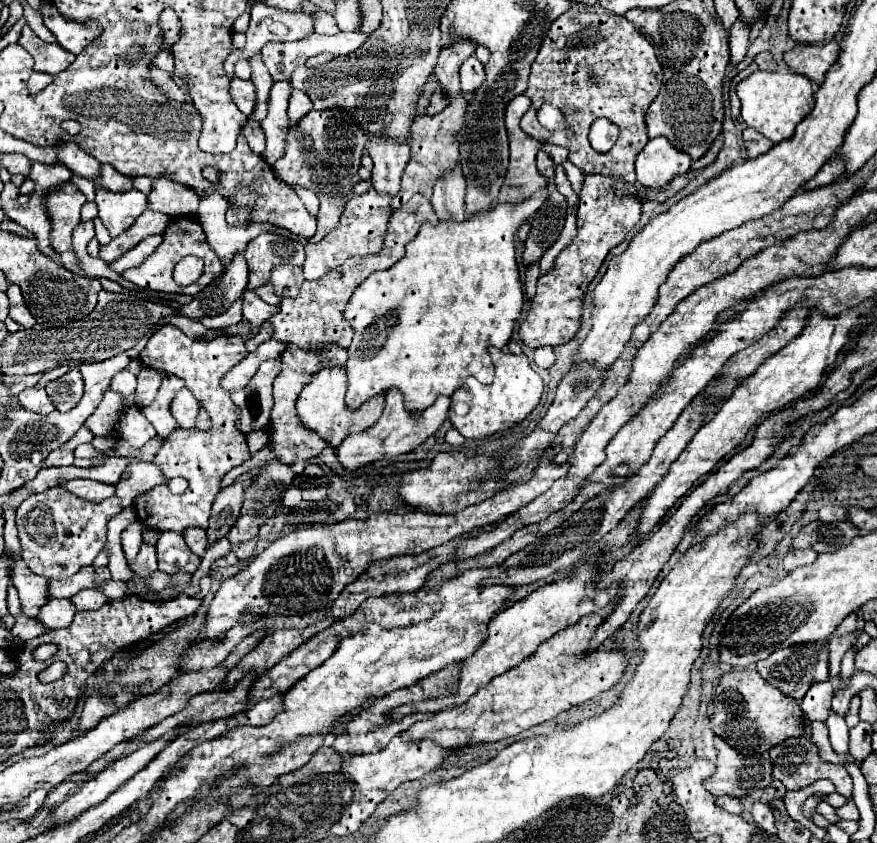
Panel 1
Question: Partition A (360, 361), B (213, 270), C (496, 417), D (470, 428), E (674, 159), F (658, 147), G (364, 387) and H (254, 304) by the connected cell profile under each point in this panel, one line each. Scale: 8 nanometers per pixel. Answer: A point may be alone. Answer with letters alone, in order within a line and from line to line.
A G
B
C D
E F
H

